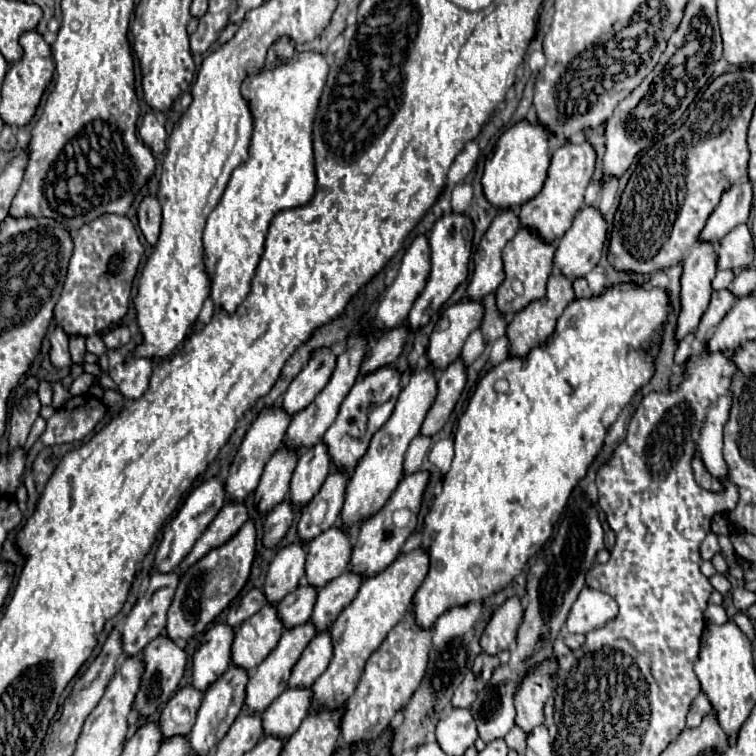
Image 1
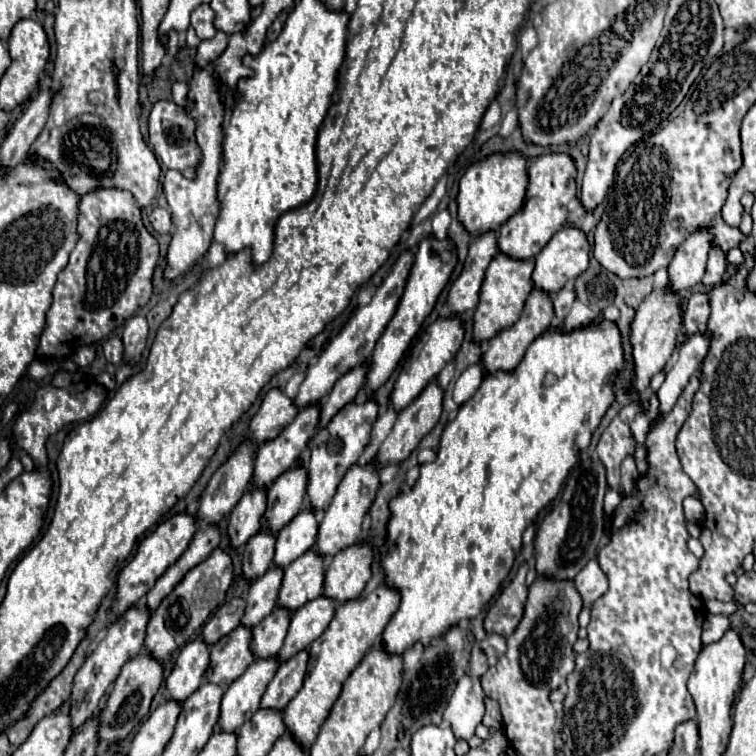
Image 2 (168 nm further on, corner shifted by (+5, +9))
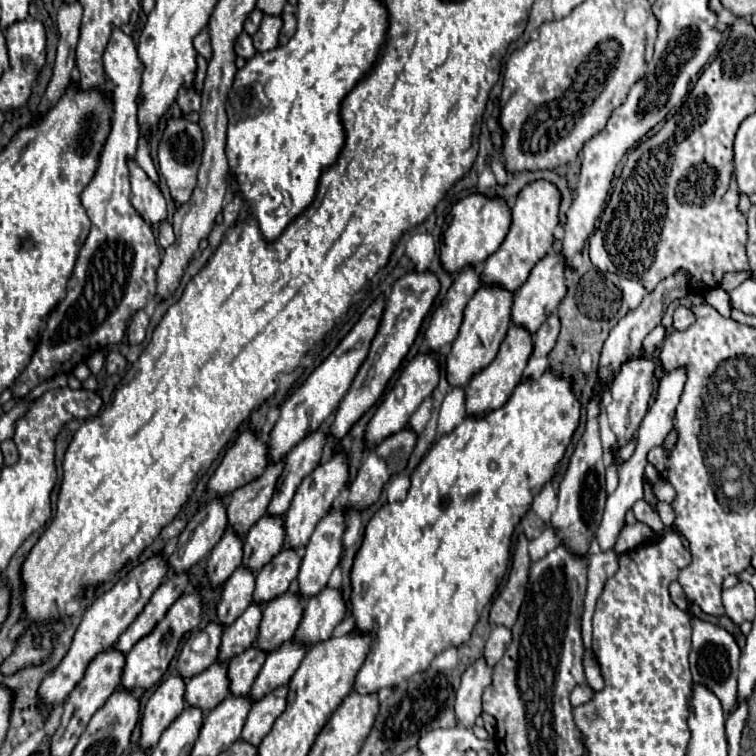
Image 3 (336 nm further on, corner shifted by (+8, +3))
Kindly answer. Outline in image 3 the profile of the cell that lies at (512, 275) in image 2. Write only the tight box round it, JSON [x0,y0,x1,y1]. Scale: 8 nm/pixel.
[445,285,513,387]

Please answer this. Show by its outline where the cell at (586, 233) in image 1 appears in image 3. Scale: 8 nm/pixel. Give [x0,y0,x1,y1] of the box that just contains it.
[511,253,567,335]

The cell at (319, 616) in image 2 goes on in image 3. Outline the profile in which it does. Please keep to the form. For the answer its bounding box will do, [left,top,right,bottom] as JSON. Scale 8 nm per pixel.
[249,641,307,703]

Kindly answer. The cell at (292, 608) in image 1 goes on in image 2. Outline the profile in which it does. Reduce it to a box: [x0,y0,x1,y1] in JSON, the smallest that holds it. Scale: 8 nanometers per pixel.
[252,609,292,659]

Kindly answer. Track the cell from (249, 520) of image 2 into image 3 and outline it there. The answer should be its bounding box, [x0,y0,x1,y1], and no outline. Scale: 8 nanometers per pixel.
[207,529,243,587]

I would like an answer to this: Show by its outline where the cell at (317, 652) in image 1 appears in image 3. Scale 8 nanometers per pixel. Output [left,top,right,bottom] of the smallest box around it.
[241,685,289,747]

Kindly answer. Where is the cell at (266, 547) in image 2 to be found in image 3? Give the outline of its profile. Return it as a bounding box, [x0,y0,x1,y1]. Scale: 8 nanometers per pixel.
[217,567,255,627]

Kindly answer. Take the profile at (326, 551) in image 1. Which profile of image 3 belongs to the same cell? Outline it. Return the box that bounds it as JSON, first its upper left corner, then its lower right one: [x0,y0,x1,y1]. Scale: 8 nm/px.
[255,591,303,653]

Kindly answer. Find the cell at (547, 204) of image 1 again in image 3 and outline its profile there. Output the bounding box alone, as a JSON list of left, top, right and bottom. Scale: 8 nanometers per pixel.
[481,181,561,293]

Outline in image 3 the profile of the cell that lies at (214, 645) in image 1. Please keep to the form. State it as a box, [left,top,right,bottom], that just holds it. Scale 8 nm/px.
[139,675,185,751]

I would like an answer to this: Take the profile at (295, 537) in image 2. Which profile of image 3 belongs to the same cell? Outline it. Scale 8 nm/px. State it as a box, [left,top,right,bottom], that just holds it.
[253,547,299,605]

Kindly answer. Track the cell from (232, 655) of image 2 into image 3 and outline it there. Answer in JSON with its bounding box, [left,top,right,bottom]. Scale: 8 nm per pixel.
[185,663,229,713]

